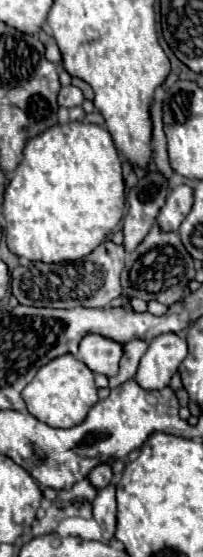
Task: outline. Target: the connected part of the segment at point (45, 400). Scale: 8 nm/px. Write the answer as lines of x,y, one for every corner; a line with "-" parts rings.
72,354
58,356
38,370
34,380
22,390
28,412
52,428
74,428
84,422
90,408
98,402
94,374

